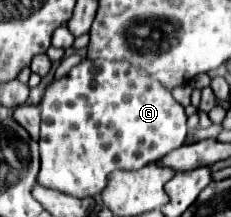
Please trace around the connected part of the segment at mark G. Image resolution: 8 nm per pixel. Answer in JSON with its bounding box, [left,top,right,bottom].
[37,62,187,198]

